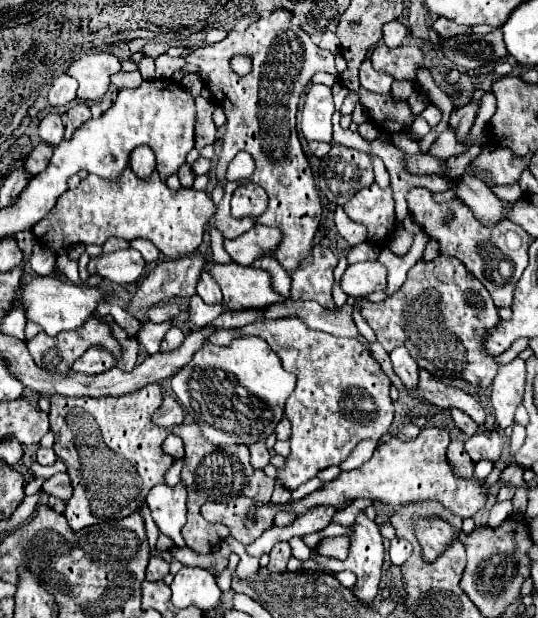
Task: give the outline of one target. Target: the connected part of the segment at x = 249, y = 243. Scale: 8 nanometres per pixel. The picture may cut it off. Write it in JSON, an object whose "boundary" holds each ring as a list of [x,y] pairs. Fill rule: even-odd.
{"boundary":[[[257,224],[247,234],[233,240],[225,240],[225,250],[229,250],[233,262],[249,266],[259,256],[271,256],[281,244],[281,240],[283,240],[281,230]]]}

